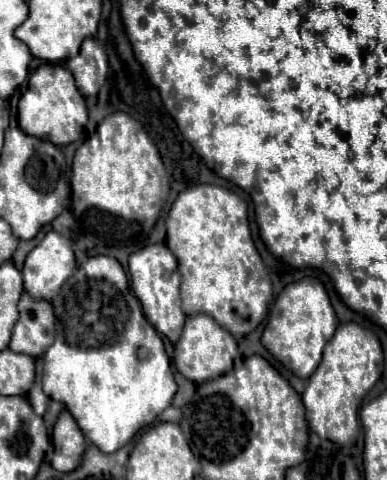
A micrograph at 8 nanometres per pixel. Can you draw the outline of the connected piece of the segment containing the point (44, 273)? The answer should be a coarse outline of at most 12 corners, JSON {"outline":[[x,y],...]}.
{"outline":[[52,230],[24,260],[24,290],[52,300],[74,270]]}

